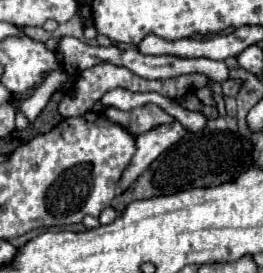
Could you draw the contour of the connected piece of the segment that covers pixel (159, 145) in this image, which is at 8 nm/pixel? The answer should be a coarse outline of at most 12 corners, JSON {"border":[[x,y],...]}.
{"border":[[178,120],[138,136],[136,154],[120,180],[126,190],[188,130]]}

